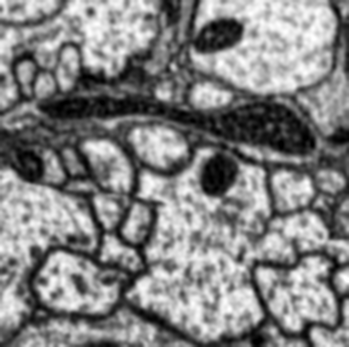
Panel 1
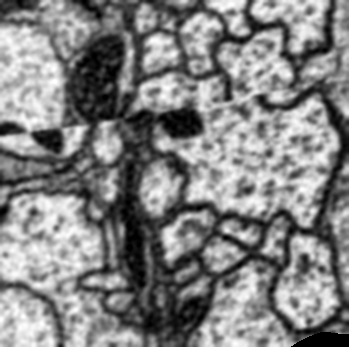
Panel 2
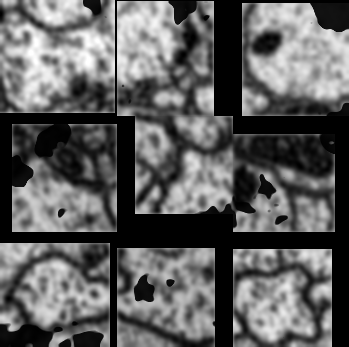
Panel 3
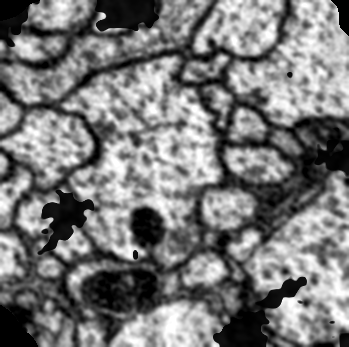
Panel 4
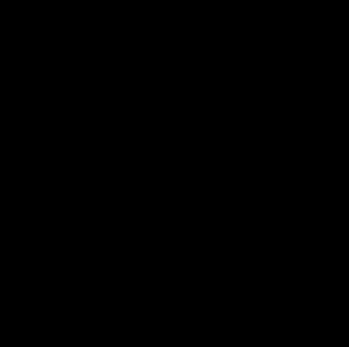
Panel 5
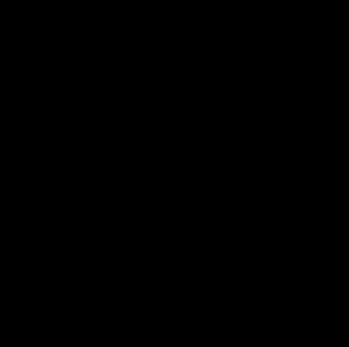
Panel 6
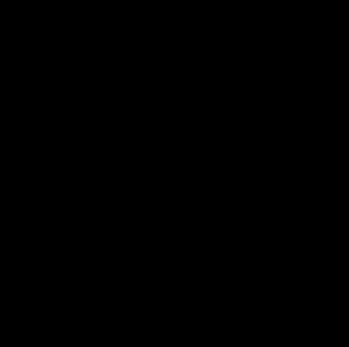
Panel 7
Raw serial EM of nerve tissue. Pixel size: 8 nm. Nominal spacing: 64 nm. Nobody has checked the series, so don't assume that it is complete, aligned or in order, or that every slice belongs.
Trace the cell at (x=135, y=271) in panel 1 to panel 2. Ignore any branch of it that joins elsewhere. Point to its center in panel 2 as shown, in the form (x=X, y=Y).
(x=273, y=246)

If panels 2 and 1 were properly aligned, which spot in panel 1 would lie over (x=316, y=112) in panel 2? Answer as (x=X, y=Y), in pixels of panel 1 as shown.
(x=240, y=313)

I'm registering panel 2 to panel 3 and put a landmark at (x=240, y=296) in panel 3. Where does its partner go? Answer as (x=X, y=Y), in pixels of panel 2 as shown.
(x=282, y=101)

